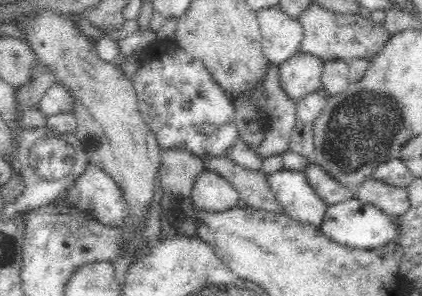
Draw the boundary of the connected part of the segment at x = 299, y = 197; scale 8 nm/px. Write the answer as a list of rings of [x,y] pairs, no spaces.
[[[283,168],[267,175],[267,181],[286,216],[319,227],[327,205],[308,184],[304,173]]]

